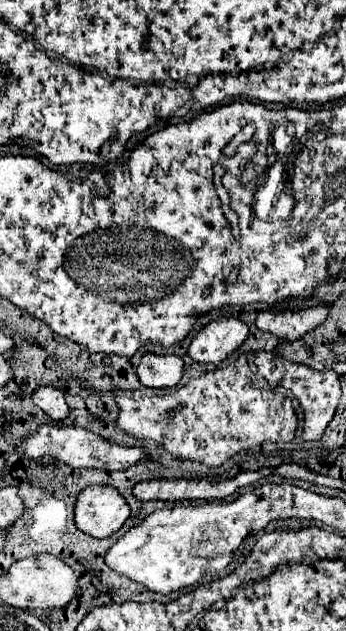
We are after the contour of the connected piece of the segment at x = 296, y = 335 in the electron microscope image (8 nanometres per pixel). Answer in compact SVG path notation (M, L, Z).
M313 306L299 312L259 312L257 328L271 332L275 338L295 342L315 330L327 318L325 306Z

